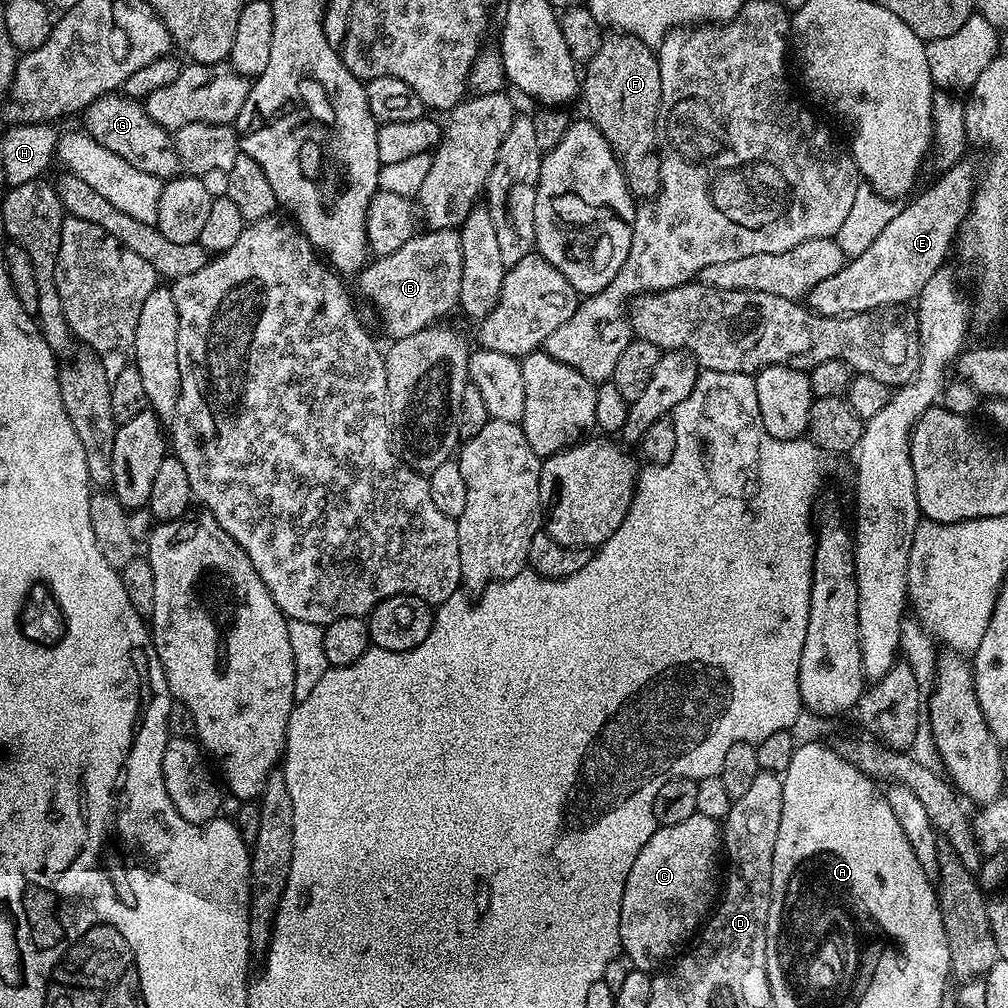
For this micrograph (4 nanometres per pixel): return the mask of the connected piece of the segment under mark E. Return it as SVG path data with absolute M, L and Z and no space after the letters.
M959 160L954 167L943 169L925 192L917 191L862 254L851 257L838 274L822 278L809 290L807 307L823 316L849 316L915 301L931 275L947 263L952 242L972 211L978 176L970 160Z

